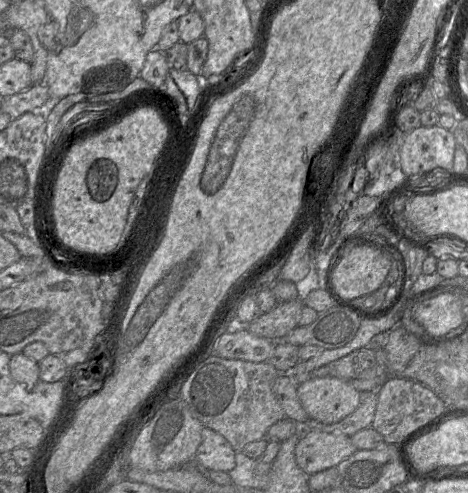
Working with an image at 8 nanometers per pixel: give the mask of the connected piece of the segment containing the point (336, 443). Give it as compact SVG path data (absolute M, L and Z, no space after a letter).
M303 430L295 446L298 466L308 476L337 467L340 462L358 450L350 437L342 433Z

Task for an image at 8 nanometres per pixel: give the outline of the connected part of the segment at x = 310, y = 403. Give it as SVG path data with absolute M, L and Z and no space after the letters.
M331 375L299 384L297 396L308 417L324 424L340 422L360 404L360 392L348 382Z

